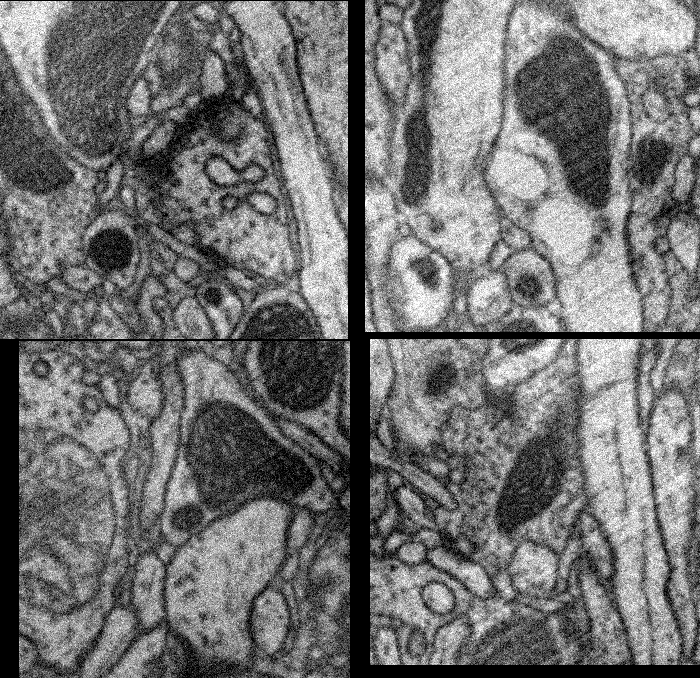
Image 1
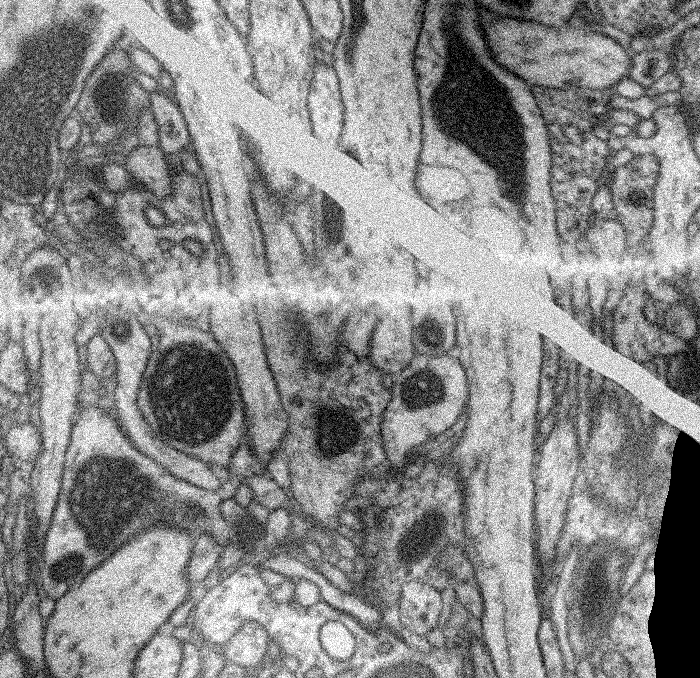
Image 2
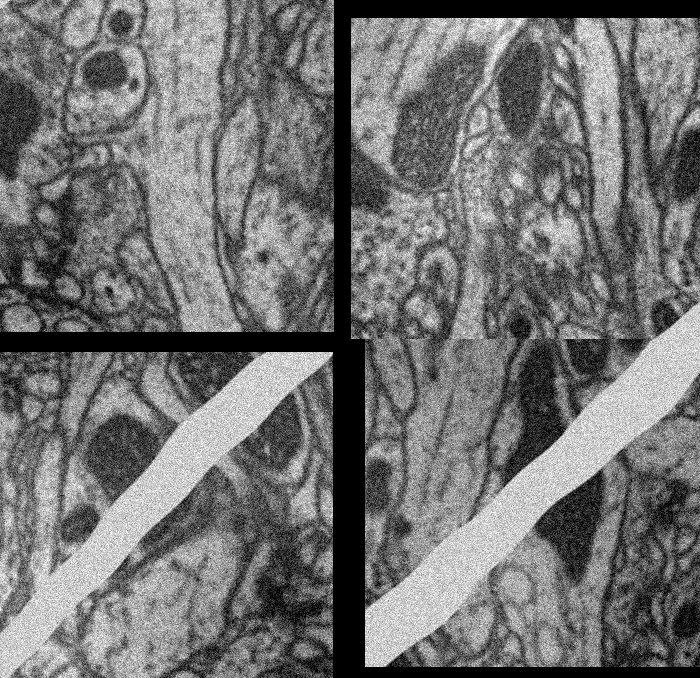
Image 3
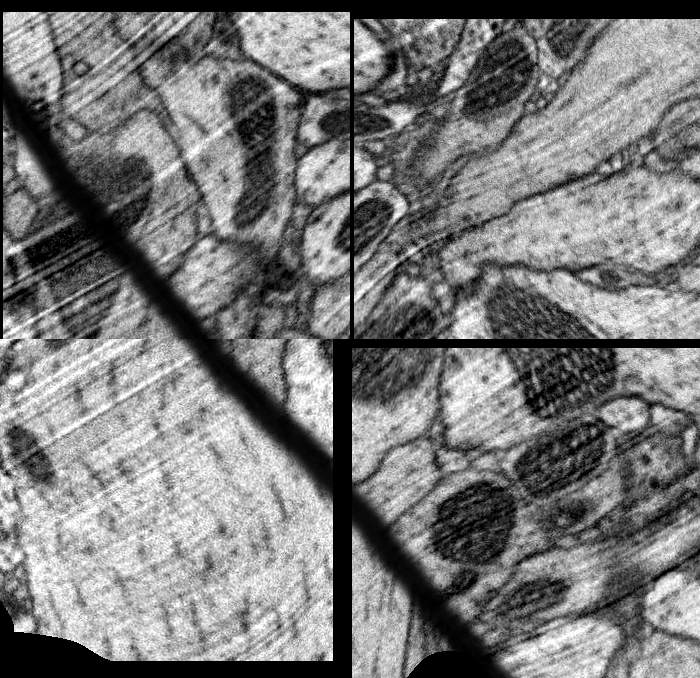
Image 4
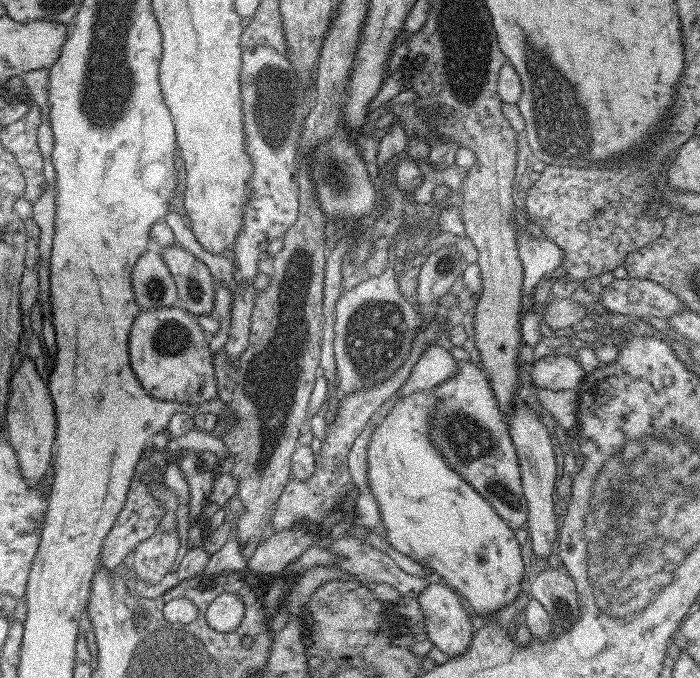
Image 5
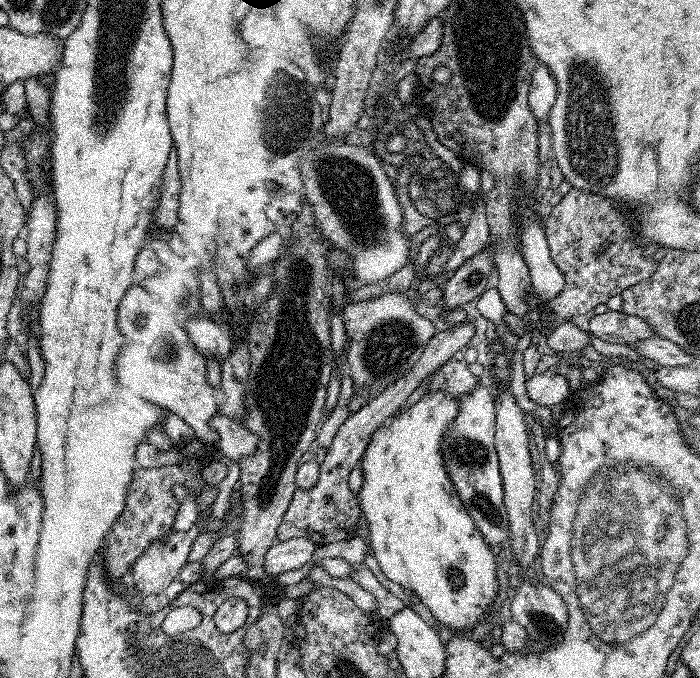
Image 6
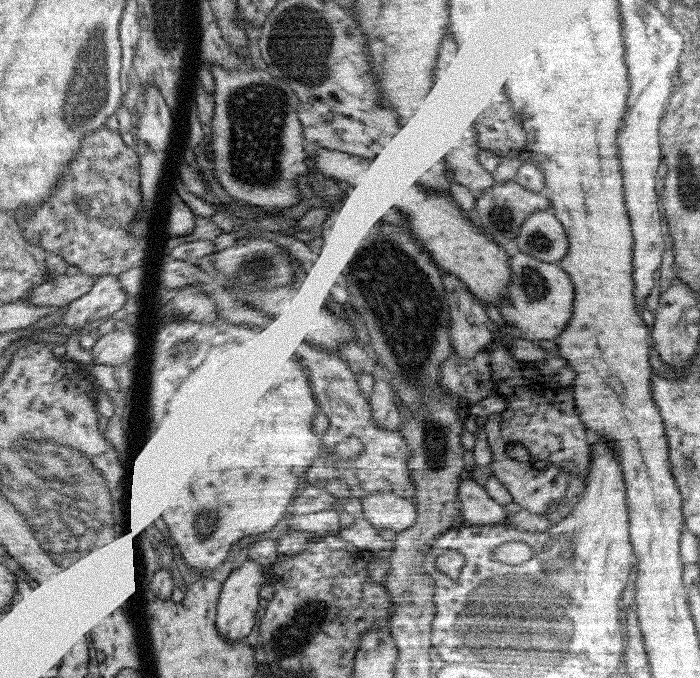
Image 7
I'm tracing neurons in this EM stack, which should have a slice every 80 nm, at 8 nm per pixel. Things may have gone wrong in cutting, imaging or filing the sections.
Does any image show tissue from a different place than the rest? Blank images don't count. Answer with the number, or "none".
4

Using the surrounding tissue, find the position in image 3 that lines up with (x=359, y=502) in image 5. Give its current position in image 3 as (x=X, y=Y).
(x=259, y=595)

